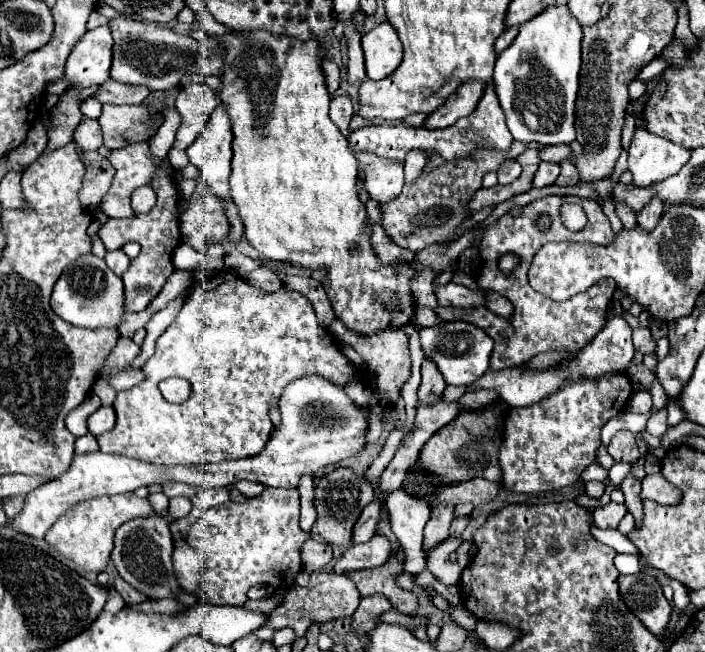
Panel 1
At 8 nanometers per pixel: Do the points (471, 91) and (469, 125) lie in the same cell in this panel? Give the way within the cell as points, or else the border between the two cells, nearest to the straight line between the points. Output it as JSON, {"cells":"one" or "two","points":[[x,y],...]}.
{"cells":"two","points":[[422,127],[428,130],[447,128],[455,124],[456,120],[469,116],[480,103],[486,86]]}

